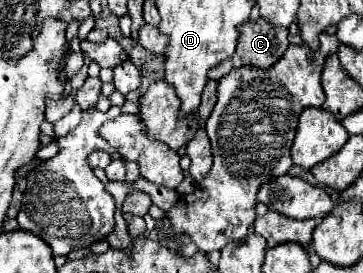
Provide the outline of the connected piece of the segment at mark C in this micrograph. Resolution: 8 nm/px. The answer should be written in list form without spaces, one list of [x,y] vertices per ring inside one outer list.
[[[258,18],[256,22],[246,22],[240,28],[240,38],[234,56],[214,66],[210,70],[210,78],[220,80],[242,66],[266,70],[284,56],[288,46],[288,28],[272,26],[264,18]]]

